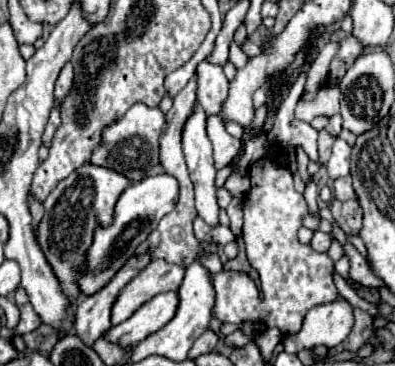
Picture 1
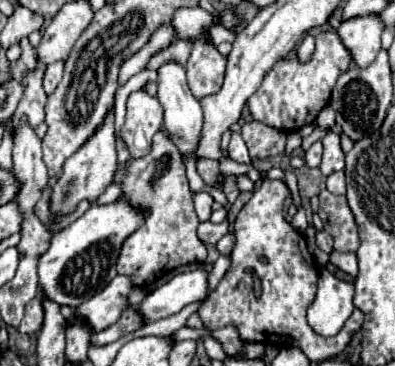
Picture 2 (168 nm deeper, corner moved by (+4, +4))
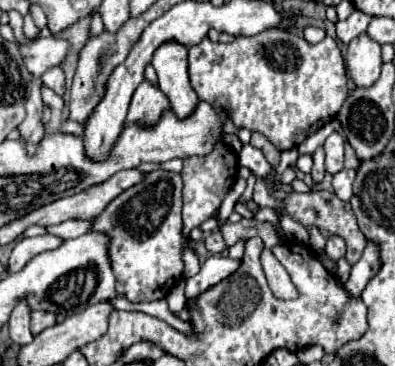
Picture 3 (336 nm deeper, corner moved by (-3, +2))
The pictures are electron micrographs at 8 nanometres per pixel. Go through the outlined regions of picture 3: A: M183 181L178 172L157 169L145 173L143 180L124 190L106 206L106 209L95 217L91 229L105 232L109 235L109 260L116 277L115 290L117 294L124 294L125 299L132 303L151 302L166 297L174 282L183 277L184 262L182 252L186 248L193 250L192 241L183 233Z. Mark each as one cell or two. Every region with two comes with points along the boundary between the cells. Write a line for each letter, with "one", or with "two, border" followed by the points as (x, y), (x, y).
A: one

